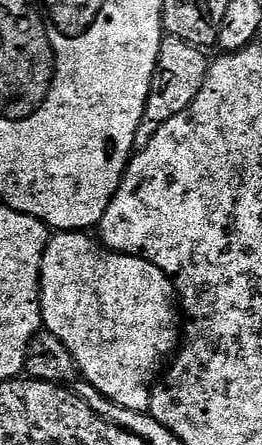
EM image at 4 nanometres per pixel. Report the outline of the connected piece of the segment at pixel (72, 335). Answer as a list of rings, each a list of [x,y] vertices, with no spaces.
[[[87,231],[56,232],[48,241],[40,271],[40,309],[44,319],[43,327],[50,334],[54,334],[54,338],[58,338],[58,342],[62,342],[62,346],[66,346],[66,350],[70,350],[70,354],[74,354],[74,362],[80,367],[81,377],[85,381],[88,379],[90,387],[97,388],[106,399],[113,400],[118,407],[125,408],[128,412],[144,414],[148,412],[152,401],[154,385],[161,379],[170,357],[177,351],[182,340],[182,316],[178,311],[176,287],[172,285],[172,279],[166,274],[162,274],[162,270],[158,270],[158,266],[154,266],[154,262],[146,262],[142,258],[127,256],[121,252],[112,252],[109,248],[105,248],[99,239],[92,237],[91,240],[88,236],[91,235]]]

